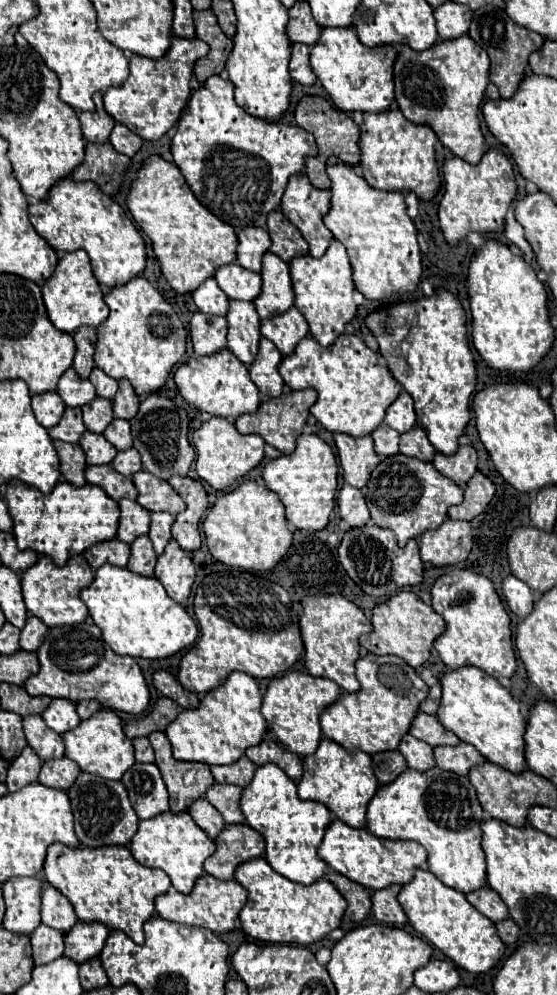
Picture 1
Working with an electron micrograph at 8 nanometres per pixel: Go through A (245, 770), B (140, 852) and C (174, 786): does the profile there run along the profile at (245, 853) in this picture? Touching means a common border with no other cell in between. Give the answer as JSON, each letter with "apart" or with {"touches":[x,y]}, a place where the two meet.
{"A":"apart","B":{"touches":[209,856]},"C":"apart"}

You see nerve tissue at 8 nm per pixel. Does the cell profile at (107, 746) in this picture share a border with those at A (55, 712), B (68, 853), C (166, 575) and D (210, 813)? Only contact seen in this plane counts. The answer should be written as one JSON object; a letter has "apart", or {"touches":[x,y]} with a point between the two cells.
{"A":{"touches":[72,728]},"B":"apart","C":"apart","D":"apart"}

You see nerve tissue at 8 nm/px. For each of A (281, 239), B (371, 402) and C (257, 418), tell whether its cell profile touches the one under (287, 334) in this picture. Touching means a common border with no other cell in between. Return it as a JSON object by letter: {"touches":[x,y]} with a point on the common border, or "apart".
{"A":"apart","B":{"touches":[295,345]},"C":"apart"}

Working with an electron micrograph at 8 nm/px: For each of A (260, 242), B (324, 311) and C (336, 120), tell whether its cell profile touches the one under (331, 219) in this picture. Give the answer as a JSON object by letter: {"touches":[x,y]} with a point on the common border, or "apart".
{"A":"apart","B":{"touches":[348,259]},"C":{"touches":[326,173]}}

